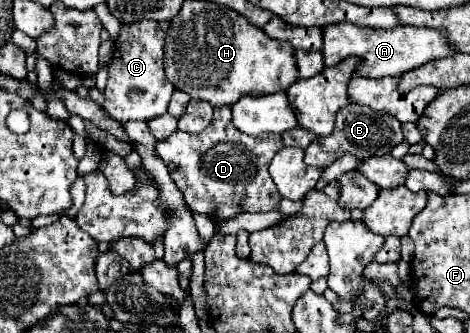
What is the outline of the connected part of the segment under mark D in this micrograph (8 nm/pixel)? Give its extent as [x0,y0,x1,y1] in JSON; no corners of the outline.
[155,107,283,225]

